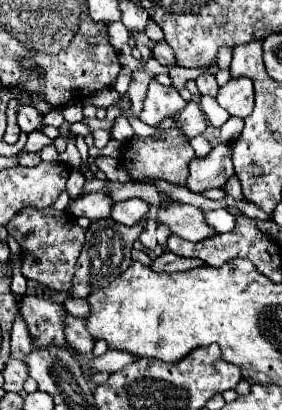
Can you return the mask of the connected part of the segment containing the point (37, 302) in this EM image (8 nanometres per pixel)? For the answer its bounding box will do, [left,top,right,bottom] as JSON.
[20,296,68,346]

